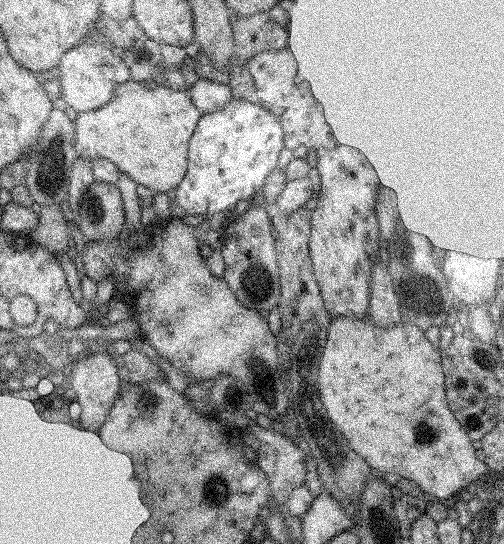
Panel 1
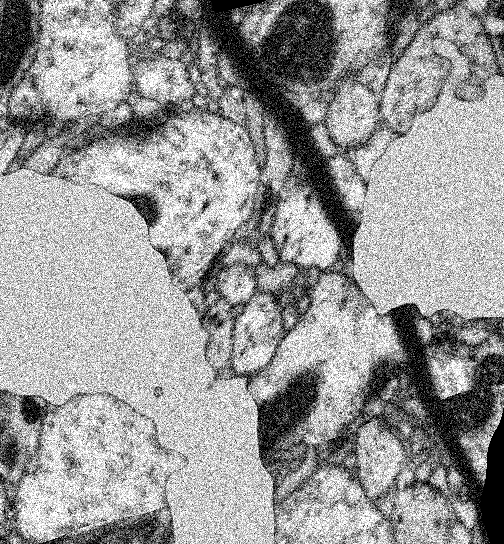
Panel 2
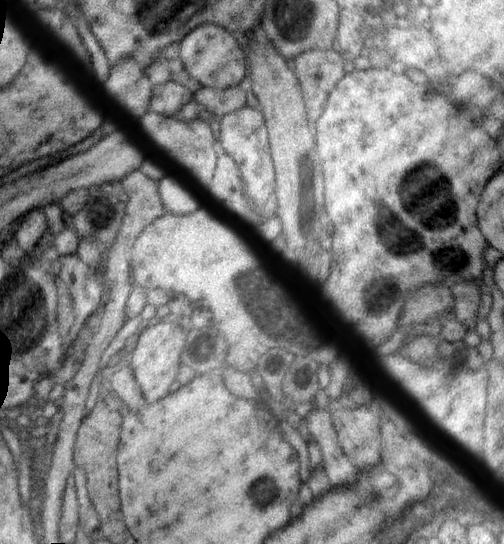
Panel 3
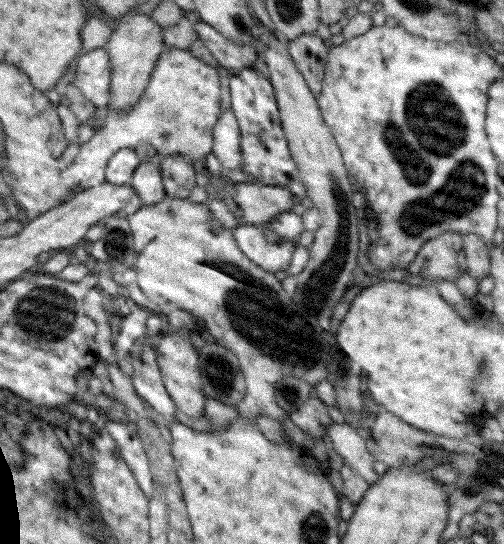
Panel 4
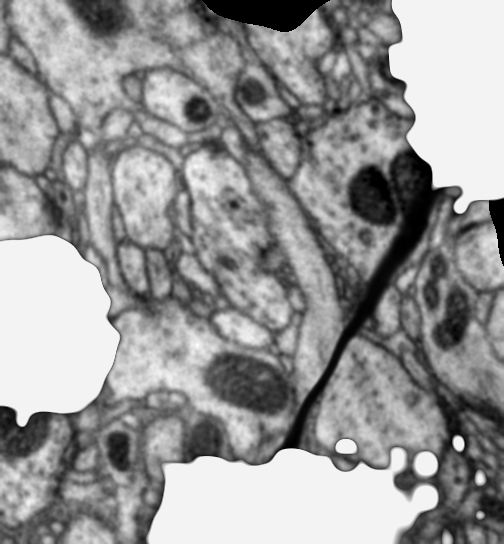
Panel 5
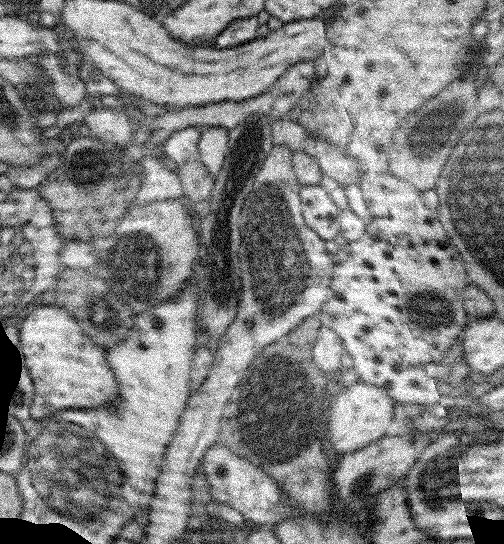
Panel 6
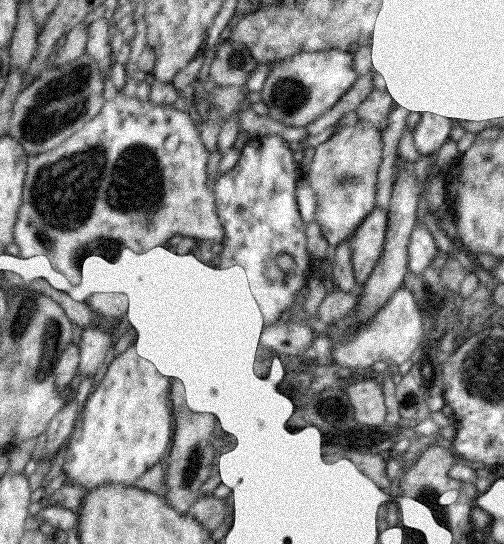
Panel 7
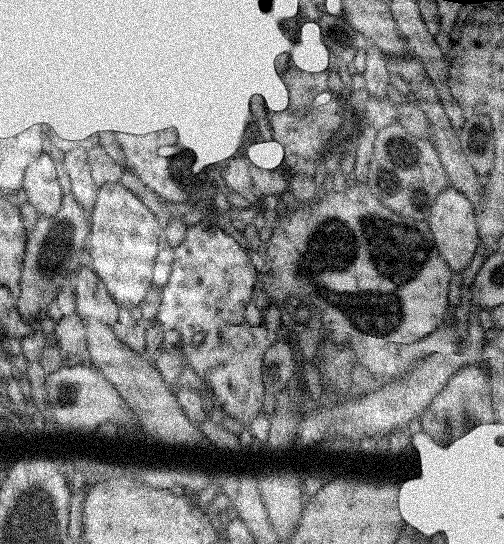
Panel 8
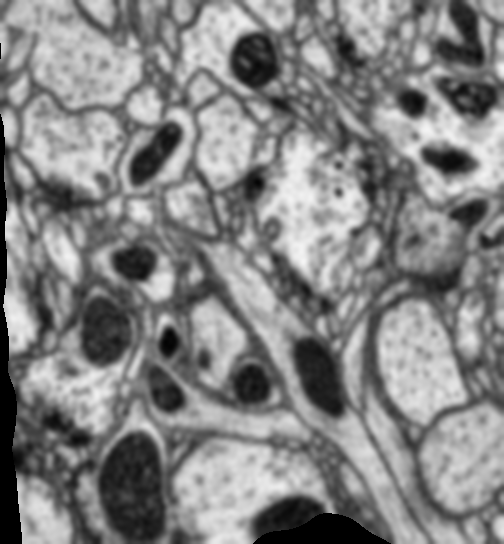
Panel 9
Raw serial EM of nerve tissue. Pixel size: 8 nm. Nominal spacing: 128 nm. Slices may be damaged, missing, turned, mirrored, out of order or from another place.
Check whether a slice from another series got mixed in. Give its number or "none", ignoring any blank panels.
6

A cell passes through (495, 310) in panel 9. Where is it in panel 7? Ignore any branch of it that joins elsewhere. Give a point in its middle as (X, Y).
(21, 403)

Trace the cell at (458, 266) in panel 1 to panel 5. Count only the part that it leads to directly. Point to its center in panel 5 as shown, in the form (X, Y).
(490, 253)

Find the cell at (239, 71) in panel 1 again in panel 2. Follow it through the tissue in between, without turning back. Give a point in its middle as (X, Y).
(244, 109)

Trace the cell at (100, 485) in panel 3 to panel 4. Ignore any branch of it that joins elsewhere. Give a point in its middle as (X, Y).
(160, 453)

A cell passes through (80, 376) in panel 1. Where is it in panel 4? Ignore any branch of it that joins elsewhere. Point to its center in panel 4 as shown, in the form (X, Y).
(178, 360)

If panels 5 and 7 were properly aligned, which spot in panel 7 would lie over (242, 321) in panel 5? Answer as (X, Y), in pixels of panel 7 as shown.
(275, 317)

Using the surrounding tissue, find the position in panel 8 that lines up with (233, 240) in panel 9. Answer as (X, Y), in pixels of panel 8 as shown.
(158, 367)

